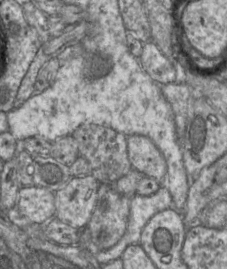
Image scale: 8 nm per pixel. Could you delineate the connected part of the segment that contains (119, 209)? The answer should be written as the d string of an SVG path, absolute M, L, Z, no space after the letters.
M100 183L97 201L86 226L94 250L106 250L117 244L126 232L130 197L116 192L111 184Z

